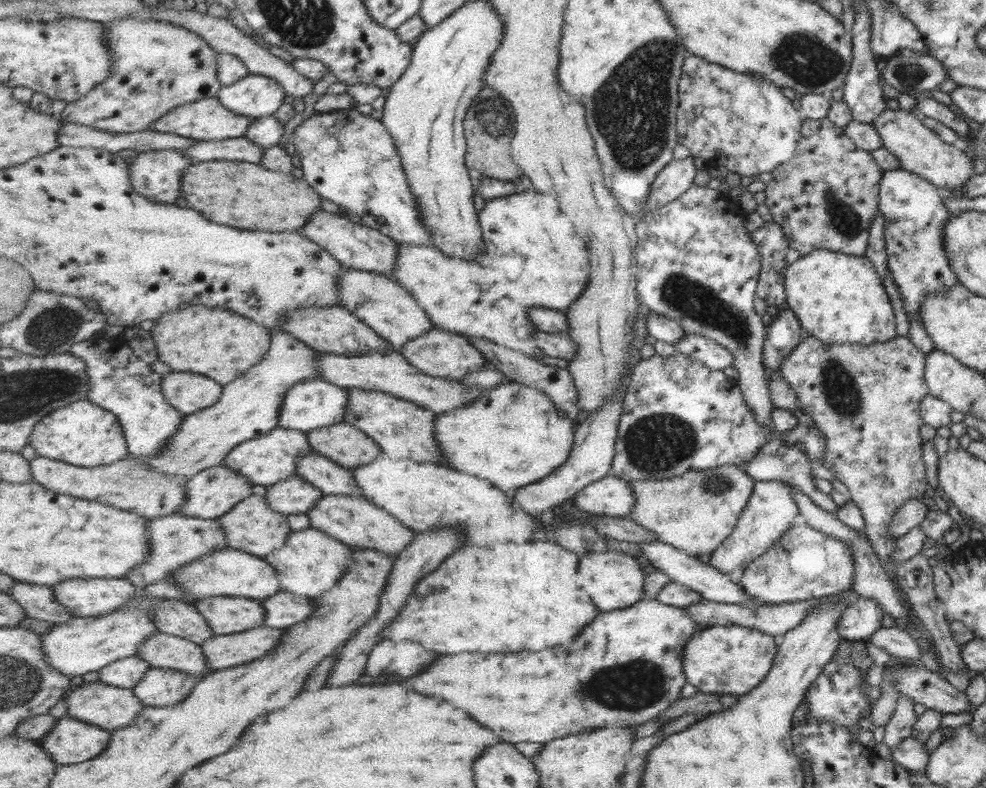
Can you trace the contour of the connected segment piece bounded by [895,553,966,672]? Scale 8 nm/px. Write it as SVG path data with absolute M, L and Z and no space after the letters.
M916 553L912 558L896 566L895 584L896 587L899 587L899 589L905 593L907 601L909 601L911 605L911 609L915 611L915 615L918 616L927 632L930 633L935 646L937 646L937 651L939 651L939 662L941 662L942 668L951 672L961 671L963 667L966 667L961 657L959 657L959 648L961 646L953 641L951 632L949 632L949 624L947 624L947 620L945 620L945 605L935 597L935 593L933 592L931 563L927 556Z

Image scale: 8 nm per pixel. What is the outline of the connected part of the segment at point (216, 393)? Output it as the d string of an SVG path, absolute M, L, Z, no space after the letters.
M171 371L164 375L164 393L181 413L190 415L220 401L224 385L202 374Z

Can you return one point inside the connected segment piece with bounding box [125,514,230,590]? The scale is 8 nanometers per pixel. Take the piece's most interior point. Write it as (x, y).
(177, 540)

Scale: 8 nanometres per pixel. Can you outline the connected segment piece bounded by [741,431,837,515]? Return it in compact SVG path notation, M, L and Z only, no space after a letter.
M777 431L773 433L774 435L761 446L760 452L755 457L751 458L749 462L742 463L742 470L745 470L745 473L755 481L778 481L794 487L798 492L807 496L815 506L819 506L824 512L835 515L837 506L832 502L831 496L822 494L814 486L814 476L811 475L811 466L806 453L799 450L799 448L793 447L793 445L787 446L787 444L783 443L780 433Z

